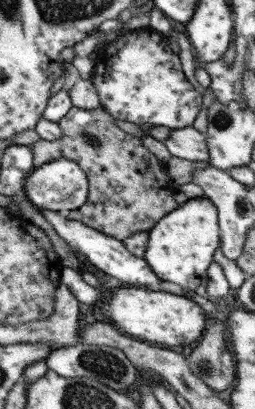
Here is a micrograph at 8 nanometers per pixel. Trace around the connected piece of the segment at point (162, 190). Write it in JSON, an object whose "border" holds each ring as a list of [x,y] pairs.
{"border":[[[72,107],[57,121],[57,124],[63,133],[61,139],[50,142],[40,139],[38,142],[27,146],[31,149],[34,168],[47,161],[66,158],[75,161],[85,173],[88,182],[86,201],[78,209],[64,213],[64,217],[79,221],[122,242],[132,233],[148,231],[161,217],[179,206],[172,198],[172,193],[176,191],[176,187],[172,186],[172,183],[166,177],[166,162],[163,163],[148,152],[142,146],[140,138],[125,133],[122,128],[118,128],[118,125],[114,124],[114,119],[112,119],[110,113],[106,113],[106,109],[99,107],[86,112],[86,109]]]}

